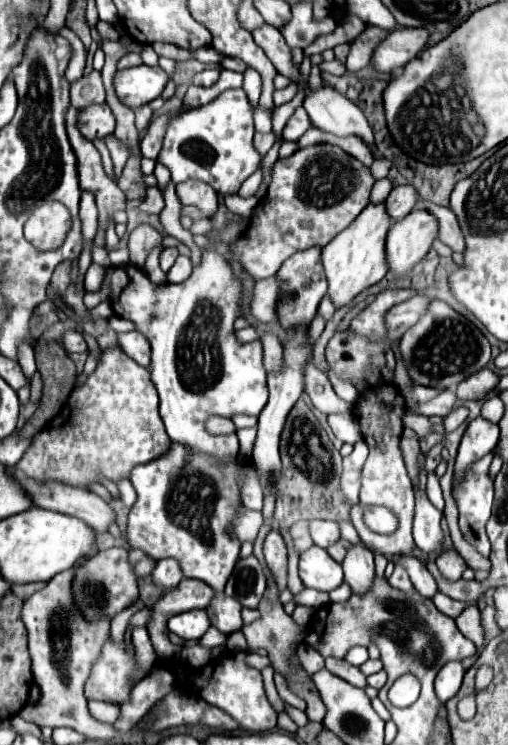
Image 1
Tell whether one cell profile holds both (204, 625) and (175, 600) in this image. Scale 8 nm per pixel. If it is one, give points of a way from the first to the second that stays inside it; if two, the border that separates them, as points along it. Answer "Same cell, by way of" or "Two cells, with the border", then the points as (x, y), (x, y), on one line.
Two cells, with the border (170, 632), (168, 629), (168, 619), (170, 617), (185, 613), (186, 611), (193, 611), (194, 609), (206, 610)

